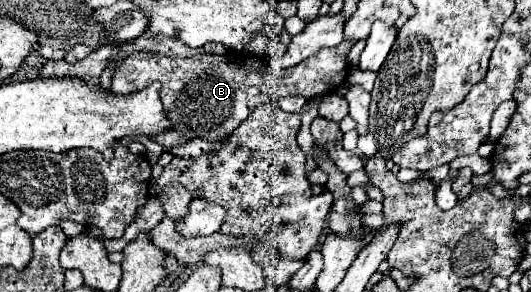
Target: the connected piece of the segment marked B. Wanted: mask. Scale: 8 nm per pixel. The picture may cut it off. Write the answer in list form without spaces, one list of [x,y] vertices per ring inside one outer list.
[[[341,41],[335,47],[319,49],[315,55],[303,59],[295,67],[287,67],[287,69],[279,69],[279,71],[277,71],[275,63],[261,61],[261,57],[249,55],[245,51],[231,51],[231,53],[227,51],[223,55],[203,53],[203,55],[195,55],[195,57],[189,57],[189,59],[167,57],[167,55],[161,55],[161,53],[151,55],[151,53],[145,53],[145,51],[135,51],[129,57],[125,57],[125,61],[119,67],[115,67],[111,93],[129,95],[129,93],[141,91],[143,87],[151,85],[153,81],[159,81],[161,83],[161,91],[159,91],[161,103],[163,103],[167,119],[171,121],[171,129],[179,131],[187,139],[203,137],[207,141],[221,141],[231,131],[235,131],[251,115],[251,111],[255,111],[255,107],[259,107],[263,103],[275,103],[283,95],[299,95],[299,97],[305,97],[305,99],[313,99],[317,95],[325,95],[325,93],[331,93],[331,91],[339,89],[339,85],[343,85],[345,77],[347,77],[345,57],[347,57],[351,47],[353,47],[351,41]]]

